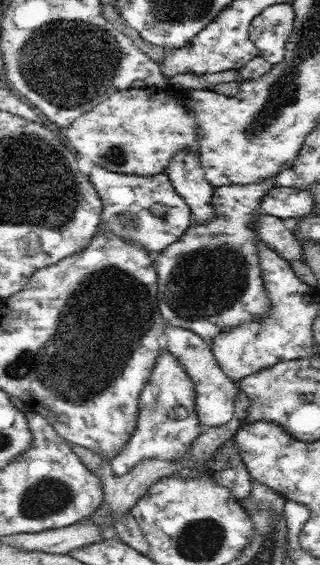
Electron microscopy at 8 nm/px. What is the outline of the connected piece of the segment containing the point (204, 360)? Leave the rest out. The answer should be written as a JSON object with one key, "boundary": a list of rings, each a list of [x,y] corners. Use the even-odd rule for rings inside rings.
{"boundary":[[[168,326],[166,331],[165,351],[173,361],[186,372],[186,376],[193,383],[193,409],[199,419],[199,427],[203,431],[206,427],[220,427],[231,421],[234,411],[233,397],[238,386],[234,385],[221,371],[211,346],[202,341],[193,331]]]}

